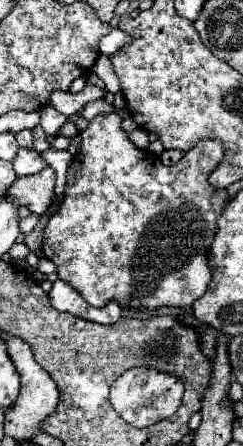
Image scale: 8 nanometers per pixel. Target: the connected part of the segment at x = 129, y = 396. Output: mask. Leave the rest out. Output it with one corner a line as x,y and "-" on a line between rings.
131,368
121,374
111,386
111,404
123,420
135,428
147,428
153,422
161,422
177,412
183,398
183,382
175,376
155,372
151,368

